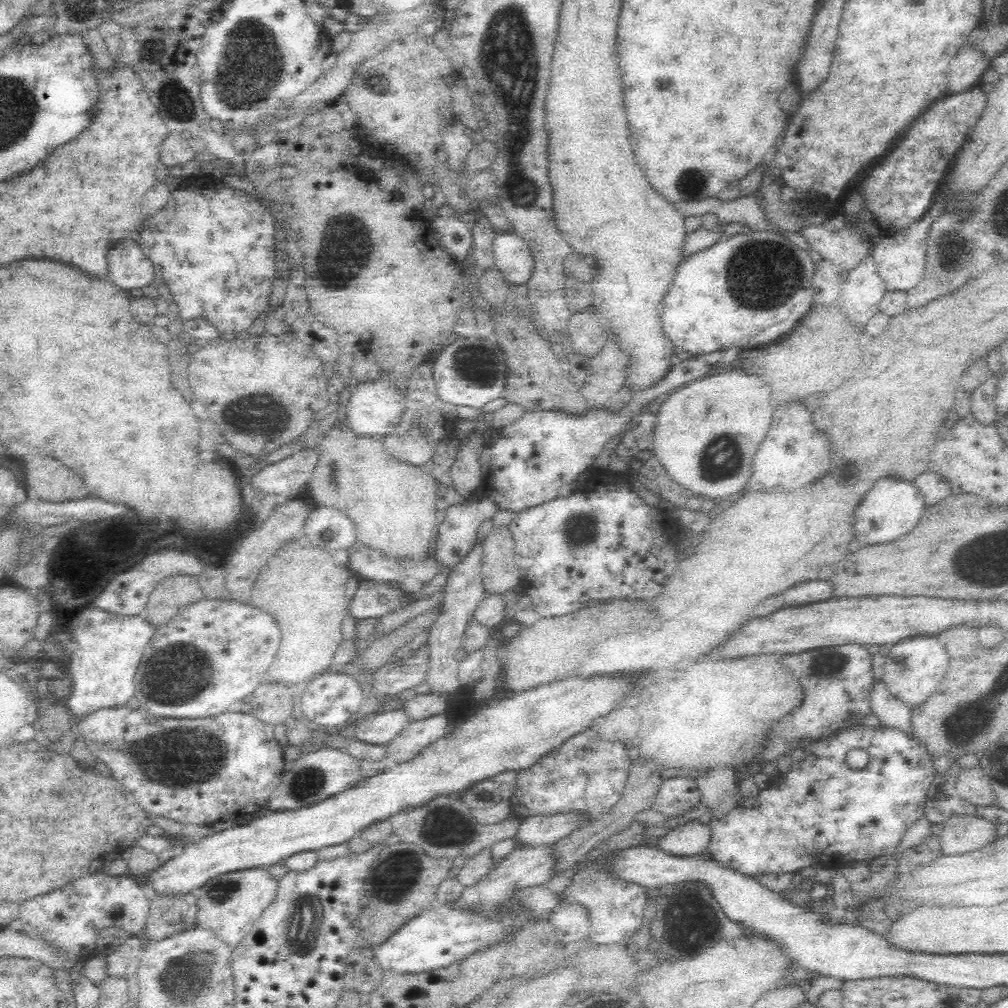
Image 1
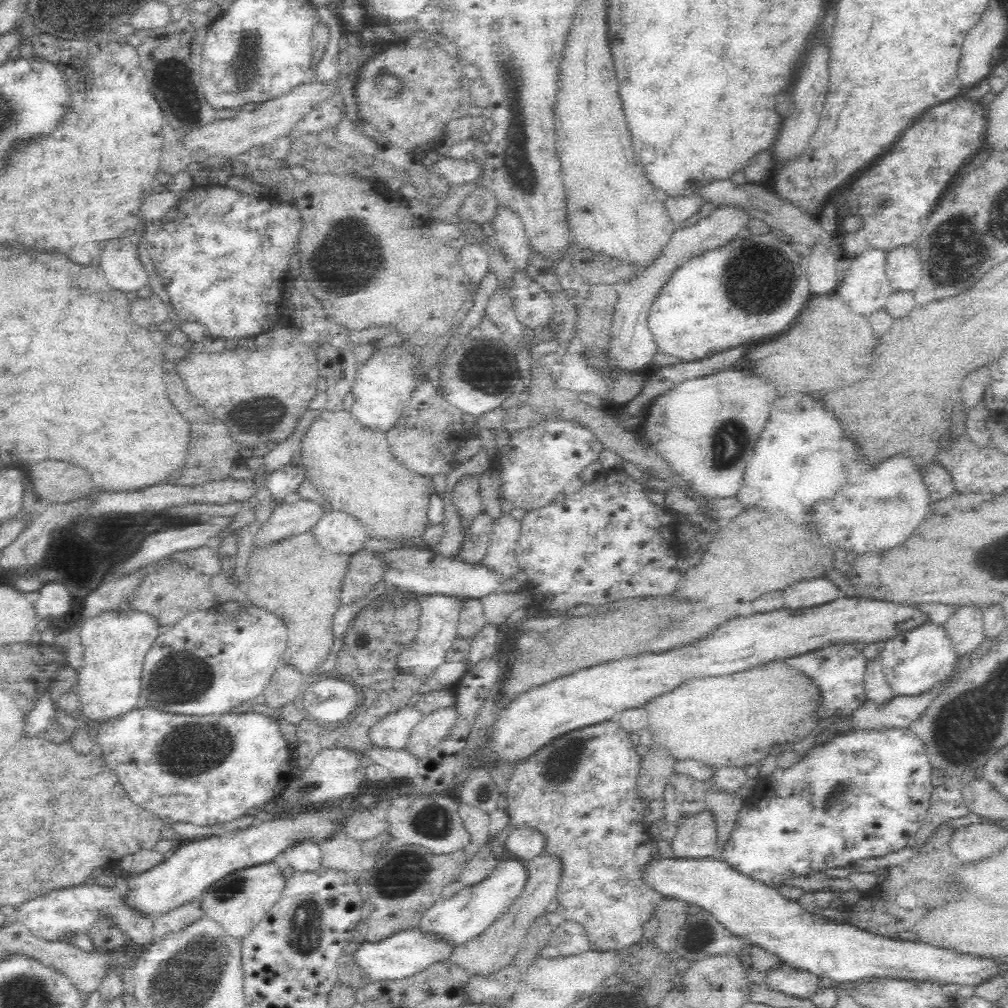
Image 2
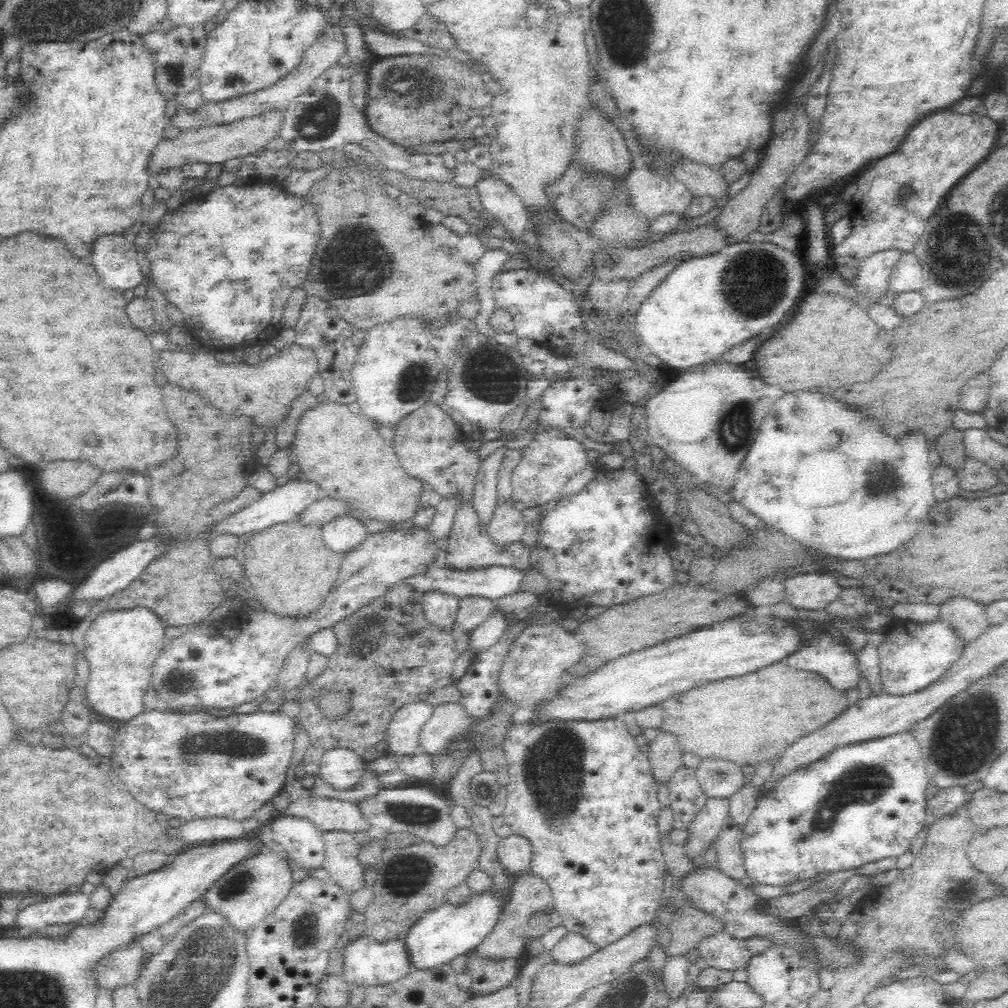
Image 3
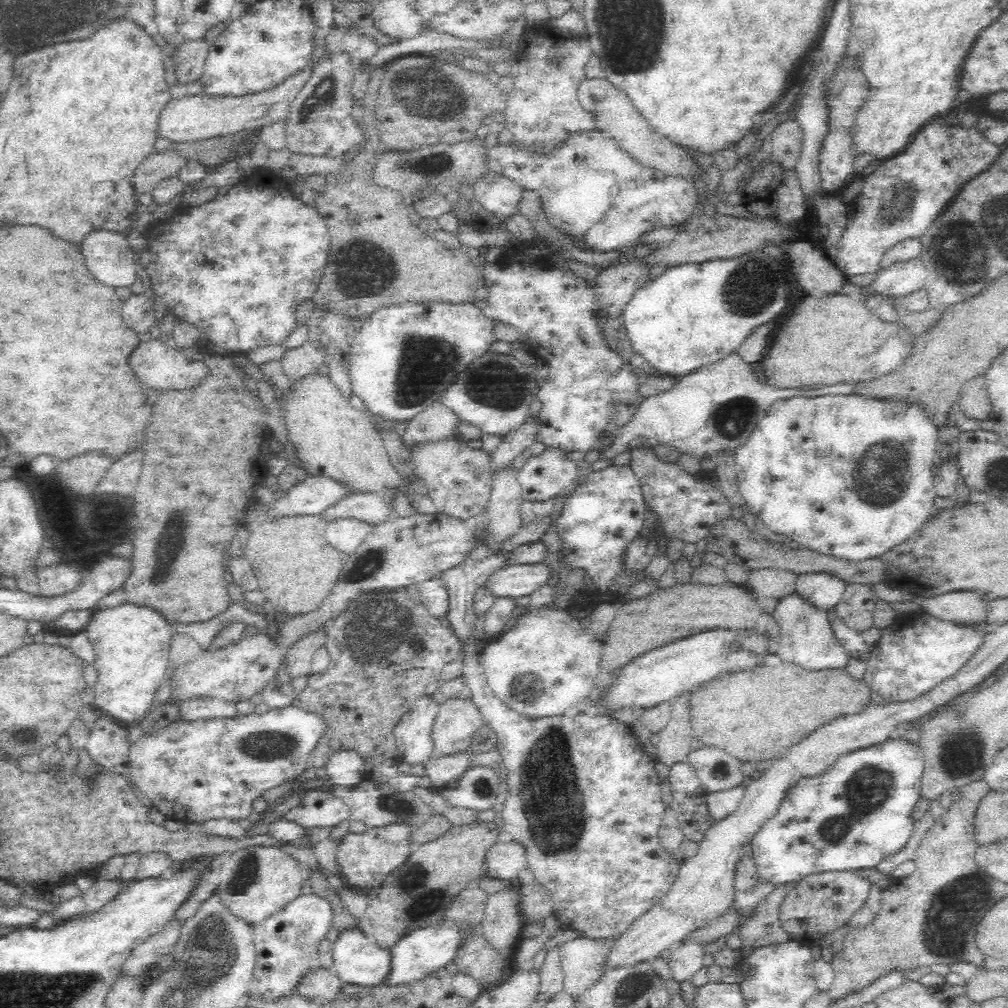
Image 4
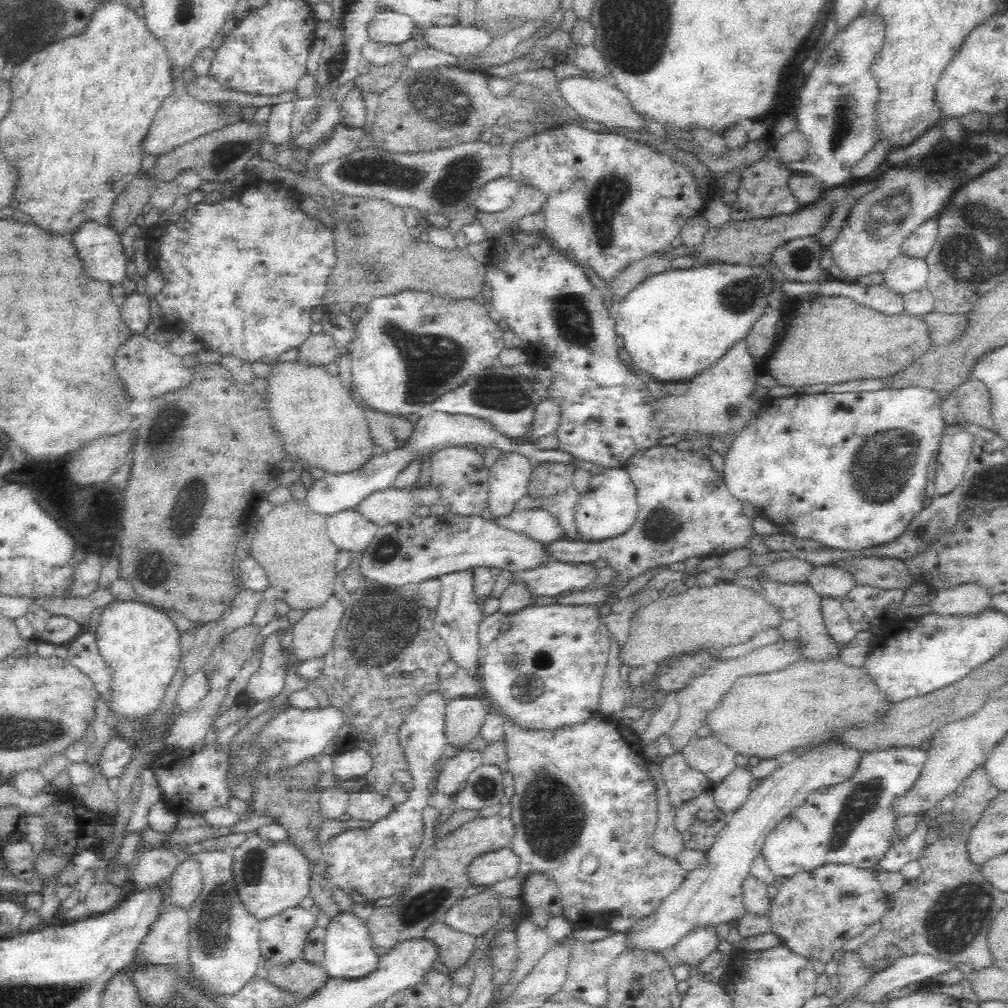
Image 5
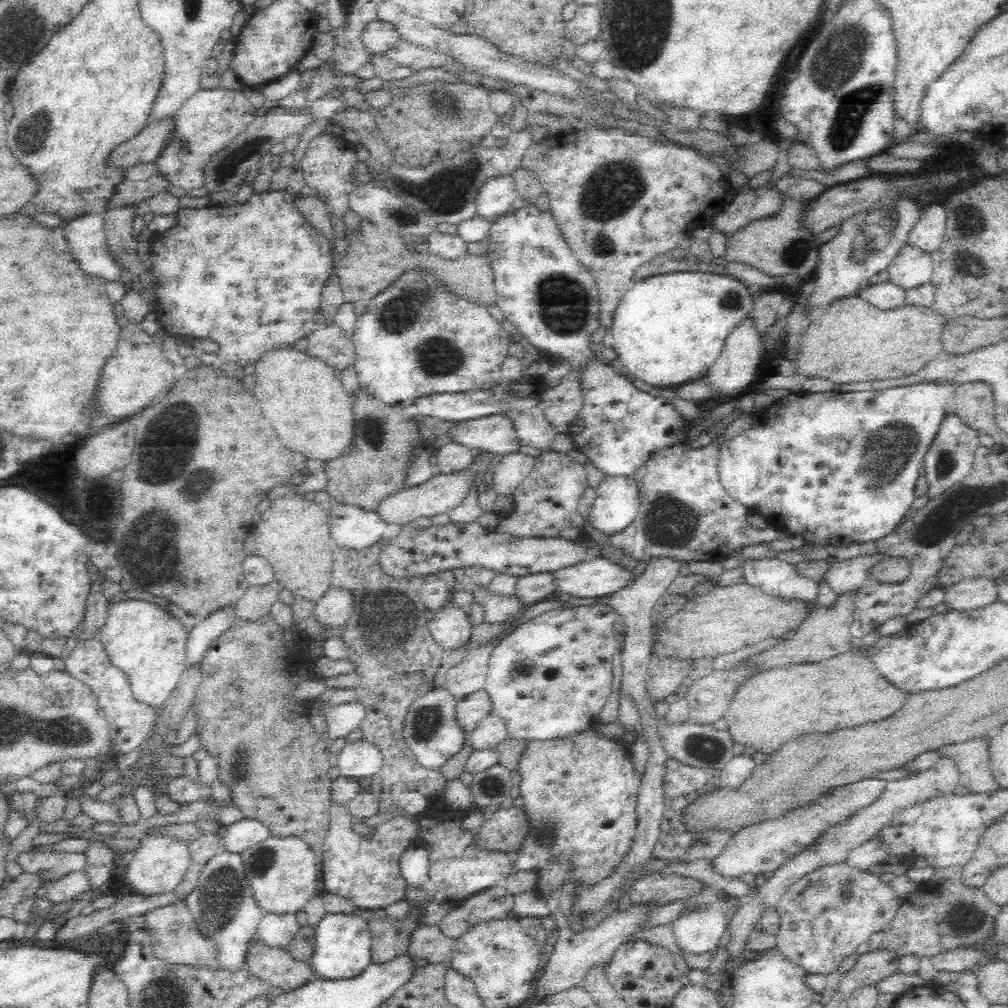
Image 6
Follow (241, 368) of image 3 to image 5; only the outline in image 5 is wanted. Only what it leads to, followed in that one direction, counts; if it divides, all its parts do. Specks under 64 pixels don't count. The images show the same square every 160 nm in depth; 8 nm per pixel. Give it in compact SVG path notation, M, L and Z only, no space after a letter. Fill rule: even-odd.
M133 333L130 342L118 350L116 356L116 368L120 370L120 376L124 378L124 384L128 386L128 392L134 398L146 398L146 396L158 396L172 392L176 388L182 388L192 382L191 370L183 364L182 357L173 354L170 349L155 341L154 337ZM310 333L298 346L298 355L294 362L307 367L325 365L333 368L334 358L336 358L334 339L330 335Z

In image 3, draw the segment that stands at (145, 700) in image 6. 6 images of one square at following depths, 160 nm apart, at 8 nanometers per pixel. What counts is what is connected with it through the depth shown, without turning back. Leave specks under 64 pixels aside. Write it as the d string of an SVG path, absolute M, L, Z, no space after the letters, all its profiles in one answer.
M146 608L102 612L90 624L84 637L84 654L90 666L88 682L82 690L85 704L100 716L128 721L144 710L142 698L148 690L152 660L165 639L159 617Z

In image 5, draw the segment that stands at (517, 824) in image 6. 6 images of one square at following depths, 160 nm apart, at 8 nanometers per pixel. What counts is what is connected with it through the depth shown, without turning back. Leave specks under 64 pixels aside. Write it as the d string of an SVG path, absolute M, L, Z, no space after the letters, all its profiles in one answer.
M500 814L492 817L476 816L473 820L465 822L462 826L454 829L447 835L440 836L430 848L424 853L422 866L418 868L416 874L412 874L406 882L406 886L398 892L398 899L391 906L374 907L370 918L364 921L368 935L372 939L375 951L382 956L392 948L397 942L408 938L424 937L428 928L433 924L442 922L448 910L452 908L464 896L464 892L473 886L473 878L470 869L476 858L481 854L498 850L509 846L510 838L512 838L513 826L512 821L508 817L501 817Z

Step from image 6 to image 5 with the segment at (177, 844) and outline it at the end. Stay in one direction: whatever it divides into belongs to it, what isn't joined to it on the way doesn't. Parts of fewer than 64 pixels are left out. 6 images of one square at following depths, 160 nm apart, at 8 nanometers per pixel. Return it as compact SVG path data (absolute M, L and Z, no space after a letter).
M154 846L146 852L138 853L137 865L131 871L130 877L138 888L144 890L148 886L157 886L170 877L179 864L176 852Z

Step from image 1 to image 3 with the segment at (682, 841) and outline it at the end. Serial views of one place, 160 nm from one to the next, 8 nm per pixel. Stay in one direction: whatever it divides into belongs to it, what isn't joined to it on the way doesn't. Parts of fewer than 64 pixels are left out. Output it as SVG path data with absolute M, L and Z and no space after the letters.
M708 798L702 810L688 822L686 840L679 845L688 859L695 861L704 858L712 849L726 814L729 814L727 799Z

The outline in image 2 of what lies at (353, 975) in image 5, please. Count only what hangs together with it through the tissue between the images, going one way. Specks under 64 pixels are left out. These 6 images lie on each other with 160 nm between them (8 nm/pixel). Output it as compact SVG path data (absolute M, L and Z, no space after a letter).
M419 925L399 930L384 940L376 942L364 940L359 944L354 957L361 968L371 976L372 981L396 980L414 976L436 963L449 962L458 945L460 942L455 942L455 938L452 938L450 934L443 934L443 931L438 930L427 930L426 927Z

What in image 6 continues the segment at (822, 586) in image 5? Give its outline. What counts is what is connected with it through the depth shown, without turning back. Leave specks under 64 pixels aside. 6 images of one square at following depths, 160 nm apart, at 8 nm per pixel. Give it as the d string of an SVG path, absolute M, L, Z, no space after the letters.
M863 556L833 562L826 568L819 584L826 584L838 596L852 594L867 584L868 568L881 556Z

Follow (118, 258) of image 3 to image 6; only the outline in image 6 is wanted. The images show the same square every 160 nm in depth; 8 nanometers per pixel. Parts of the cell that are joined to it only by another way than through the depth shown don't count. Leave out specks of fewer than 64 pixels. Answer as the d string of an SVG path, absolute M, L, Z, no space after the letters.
M85 214L68 222L64 230L68 246L78 260L78 266L95 277L120 281L122 264L108 246L103 215Z

